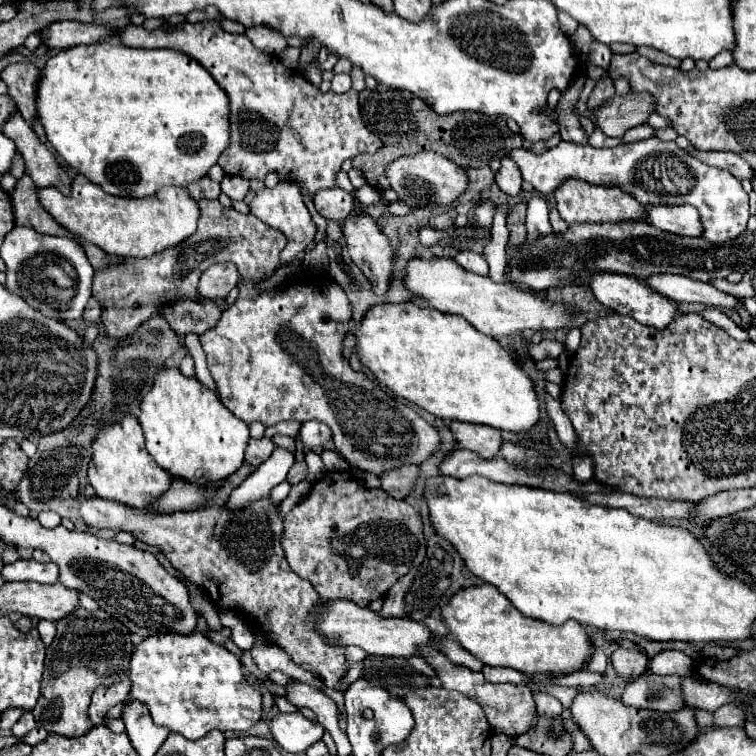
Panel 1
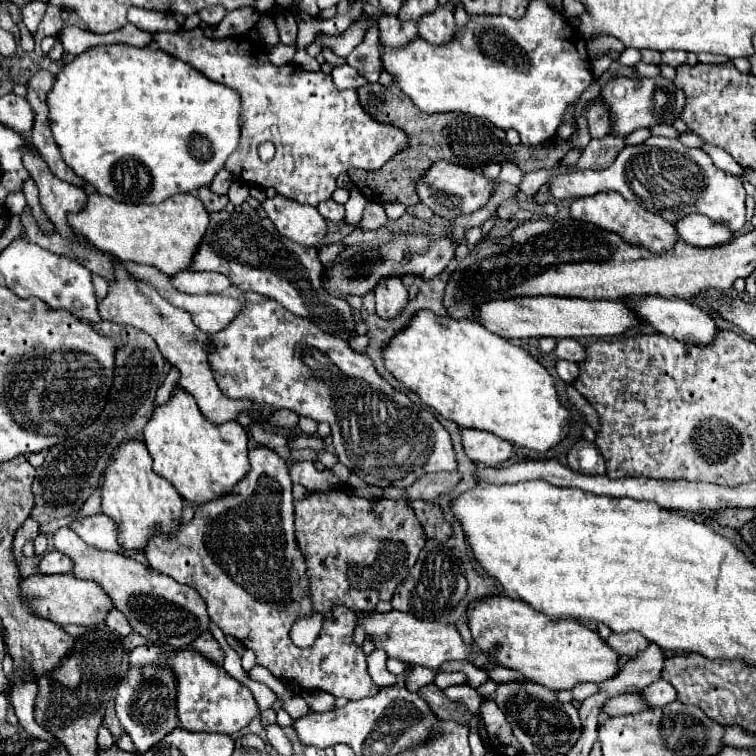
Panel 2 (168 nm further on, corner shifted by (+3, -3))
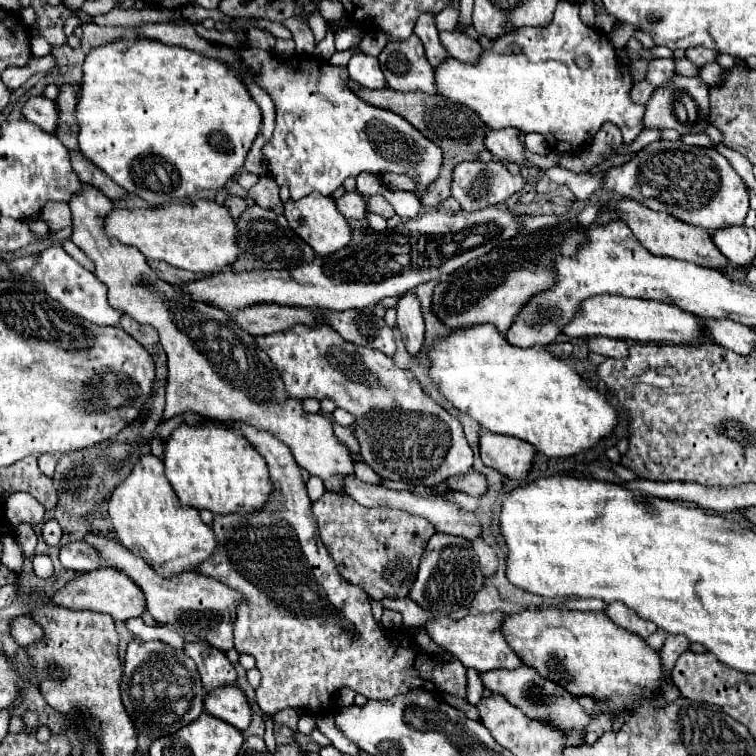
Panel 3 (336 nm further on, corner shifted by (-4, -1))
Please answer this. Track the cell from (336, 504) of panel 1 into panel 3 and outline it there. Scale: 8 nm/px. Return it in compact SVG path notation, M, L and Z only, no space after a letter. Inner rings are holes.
M330 491L312 503L312 513L318 521L318 535L336 561L338 573L346 581L362 587L372 599L408 597L424 547L436 533L424 517L390 507L368 509L358 505L348 495Z

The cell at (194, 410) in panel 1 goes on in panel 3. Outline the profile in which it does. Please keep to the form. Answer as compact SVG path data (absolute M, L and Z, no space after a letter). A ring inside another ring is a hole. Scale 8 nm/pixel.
M210 421L206 425L182 423L164 443L166 475L182 505L208 509L218 515L260 511L272 493L272 481L262 455L240 435L240 429L230 429Z

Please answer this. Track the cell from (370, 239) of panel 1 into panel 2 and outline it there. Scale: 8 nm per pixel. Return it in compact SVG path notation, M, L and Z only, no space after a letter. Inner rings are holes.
M383 277L373 293L377 299L377 313L385 319L397 315L409 301L409 293L399 277Z

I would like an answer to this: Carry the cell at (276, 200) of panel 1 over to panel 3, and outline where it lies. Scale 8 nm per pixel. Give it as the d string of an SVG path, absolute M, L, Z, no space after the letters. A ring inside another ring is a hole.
M310 193L300 201L290 199L288 203L284 203L284 217L288 219L290 227L316 251L316 255L330 255L334 251L340 251L352 239L352 229L344 215L336 211L336 203L332 197Z

